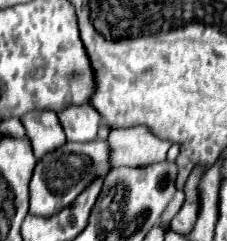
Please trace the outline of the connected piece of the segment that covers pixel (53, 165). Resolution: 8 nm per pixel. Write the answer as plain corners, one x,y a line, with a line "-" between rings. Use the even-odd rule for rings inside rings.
102,140
92,142
64,142
64,146
56,148
54,152
44,154
32,172
30,180
30,208
28,214
34,216
52,216
58,214
60,208
70,206
76,200
76,194
92,182
92,178
108,174
108,144
-
52,184
52,186
48,186

